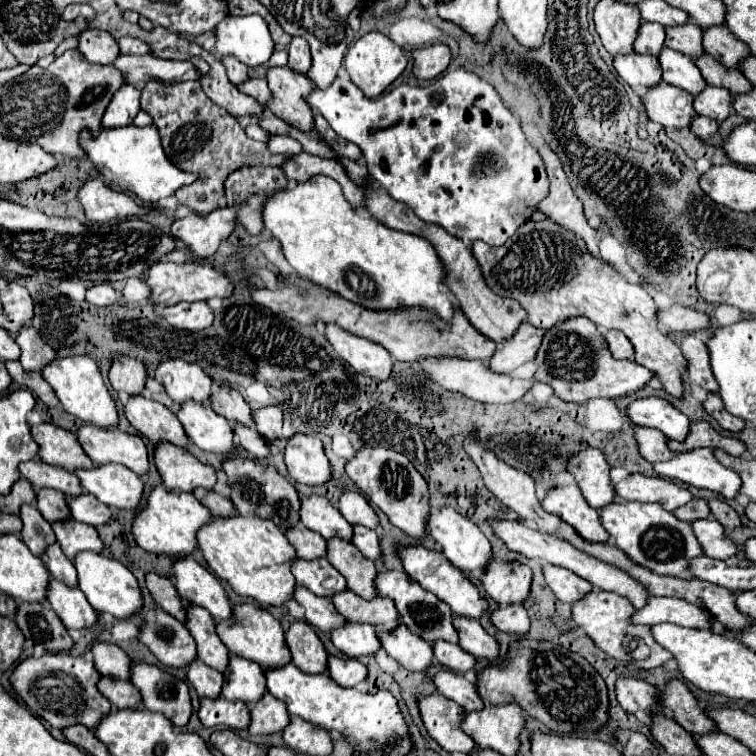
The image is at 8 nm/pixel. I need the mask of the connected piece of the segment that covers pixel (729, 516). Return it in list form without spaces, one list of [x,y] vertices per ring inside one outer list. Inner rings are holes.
[[[709,499],[709,507],[711,507],[711,515],[725,527],[725,529],[735,529],[741,525],[737,513],[721,499]]]

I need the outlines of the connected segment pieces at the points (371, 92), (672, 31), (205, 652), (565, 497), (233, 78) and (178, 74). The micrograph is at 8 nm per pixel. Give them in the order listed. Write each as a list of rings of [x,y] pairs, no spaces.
[[[367,33],[359,41],[351,45],[351,49],[345,55],[345,69],[349,71],[351,81],[363,91],[365,97],[377,97],[381,95],[407,67],[407,57],[399,45],[395,45],[387,35],[383,33]]]
[[[687,23],[683,27],[669,27],[665,47],[675,49],[683,55],[689,55],[693,59],[701,57],[705,53],[703,49],[703,31],[695,23]]]
[[[193,605],[185,625],[197,643],[199,661],[203,661],[205,665],[213,667],[219,673],[225,673],[229,669],[229,651],[217,635],[215,619],[201,607]]]
[[[577,485],[553,487],[539,501],[547,513],[553,513],[573,525],[587,541],[607,541],[607,531],[597,519],[597,511],[587,505]]]
[[[223,59],[223,65],[225,65],[225,69],[227,69],[227,77],[229,77],[231,83],[241,85],[241,83],[249,81],[249,75],[247,75],[249,67],[247,67],[247,65],[239,63],[237,59]]]
[[[119,55],[111,63],[117,71],[121,71],[125,83],[133,85],[140,91],[143,90],[149,79],[159,79],[161,83],[179,83],[189,79],[199,79],[195,67],[187,61],[167,61],[155,55]]]

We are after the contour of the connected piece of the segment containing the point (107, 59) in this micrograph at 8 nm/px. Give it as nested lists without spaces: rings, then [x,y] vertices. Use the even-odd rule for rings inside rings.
[[[99,29],[81,31],[77,35],[77,51],[89,63],[101,63],[101,65],[109,65],[119,55],[117,41],[107,31]]]

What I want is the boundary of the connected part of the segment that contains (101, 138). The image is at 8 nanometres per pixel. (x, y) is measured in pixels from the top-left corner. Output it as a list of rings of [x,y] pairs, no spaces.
[[[135,125],[115,129],[103,127],[99,135],[93,135],[89,129],[83,129],[79,133],[79,145],[107,185],[121,191],[131,191],[141,201],[157,201],[163,197],[171,197],[173,191],[195,181],[193,173],[175,169],[173,163],[165,157],[159,131],[153,125],[143,129]]]

